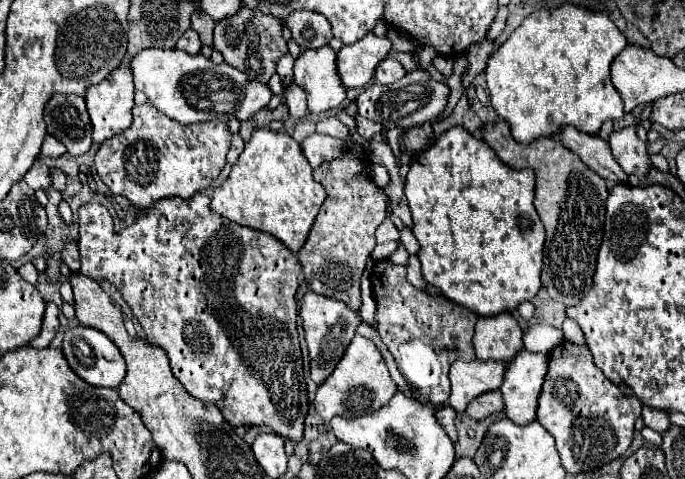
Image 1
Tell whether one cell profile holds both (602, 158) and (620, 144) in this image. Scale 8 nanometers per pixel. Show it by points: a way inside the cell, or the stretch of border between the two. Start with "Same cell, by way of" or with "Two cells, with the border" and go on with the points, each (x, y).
Two cells, with the border (608, 141), (614, 159), (616, 159), (618, 165), (620, 165), (620, 167), (624, 170), (624, 173), (627, 173), (629, 176)

